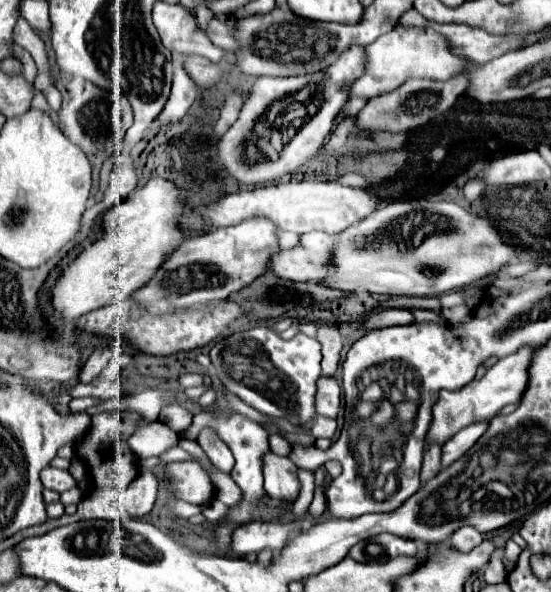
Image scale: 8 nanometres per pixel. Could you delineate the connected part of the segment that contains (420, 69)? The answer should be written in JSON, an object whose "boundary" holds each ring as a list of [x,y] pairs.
{"boundary":[[[397,25],[391,33],[385,37],[379,37],[375,43],[365,47],[365,57],[367,57],[367,69],[359,81],[351,83],[351,97],[363,97],[371,99],[383,93],[389,93],[391,89],[397,89],[403,85],[407,79],[419,77],[435,77],[435,81],[445,81],[447,77],[455,77],[463,65],[471,65],[473,61],[467,61],[463,57],[457,57],[457,53],[451,51],[447,41],[439,37],[437,33],[431,33],[431,29],[415,29]]]}

